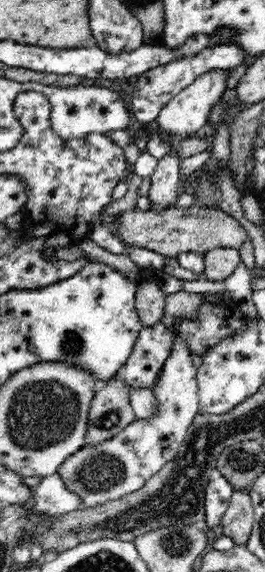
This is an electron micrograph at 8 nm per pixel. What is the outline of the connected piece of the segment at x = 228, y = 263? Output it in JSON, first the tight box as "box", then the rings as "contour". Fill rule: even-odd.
{"box":[203,248,241,282],"contour":[[[213,248],[203,255],[203,277],[208,282],[225,280],[241,264],[235,248]]]}

